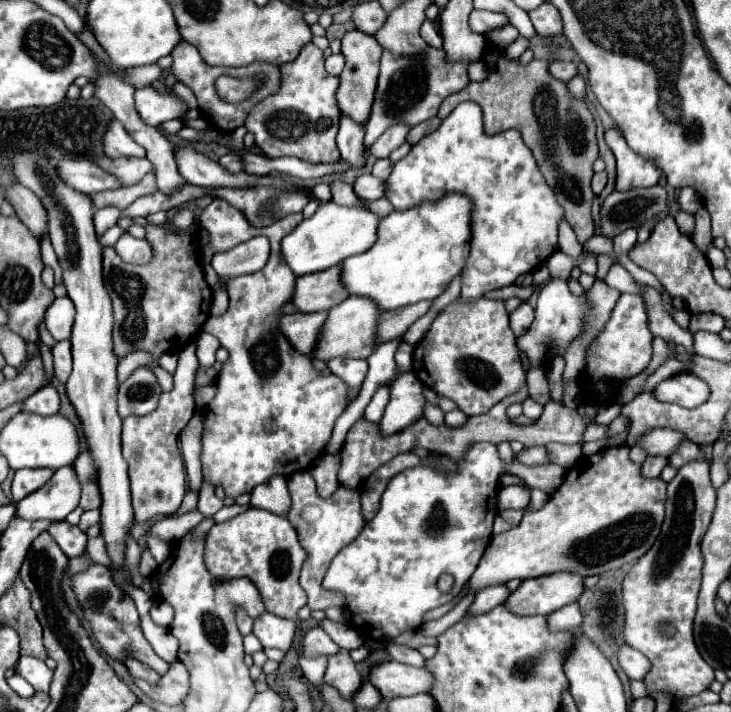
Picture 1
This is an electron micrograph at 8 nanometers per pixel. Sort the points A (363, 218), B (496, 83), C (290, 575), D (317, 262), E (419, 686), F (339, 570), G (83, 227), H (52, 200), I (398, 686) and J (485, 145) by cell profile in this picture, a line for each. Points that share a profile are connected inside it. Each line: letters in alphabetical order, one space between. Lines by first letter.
A D
B
C
E I
F
G H
J

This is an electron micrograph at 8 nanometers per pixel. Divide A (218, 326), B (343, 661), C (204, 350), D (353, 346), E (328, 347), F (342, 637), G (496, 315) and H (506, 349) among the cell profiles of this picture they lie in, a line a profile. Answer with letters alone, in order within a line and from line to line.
A
B
C
D E
F
G H

